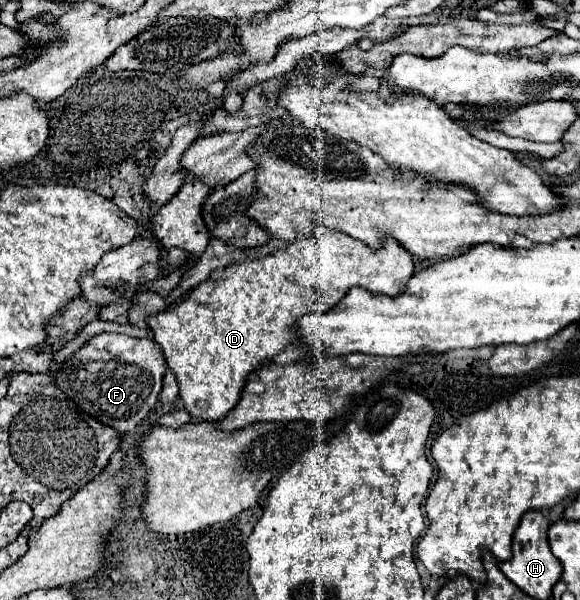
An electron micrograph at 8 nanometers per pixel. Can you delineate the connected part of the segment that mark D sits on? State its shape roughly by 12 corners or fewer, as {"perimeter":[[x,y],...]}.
{"perimeter":[[319,225],[147,315],[191,417],[223,419],[309,311],[413,275]]}

